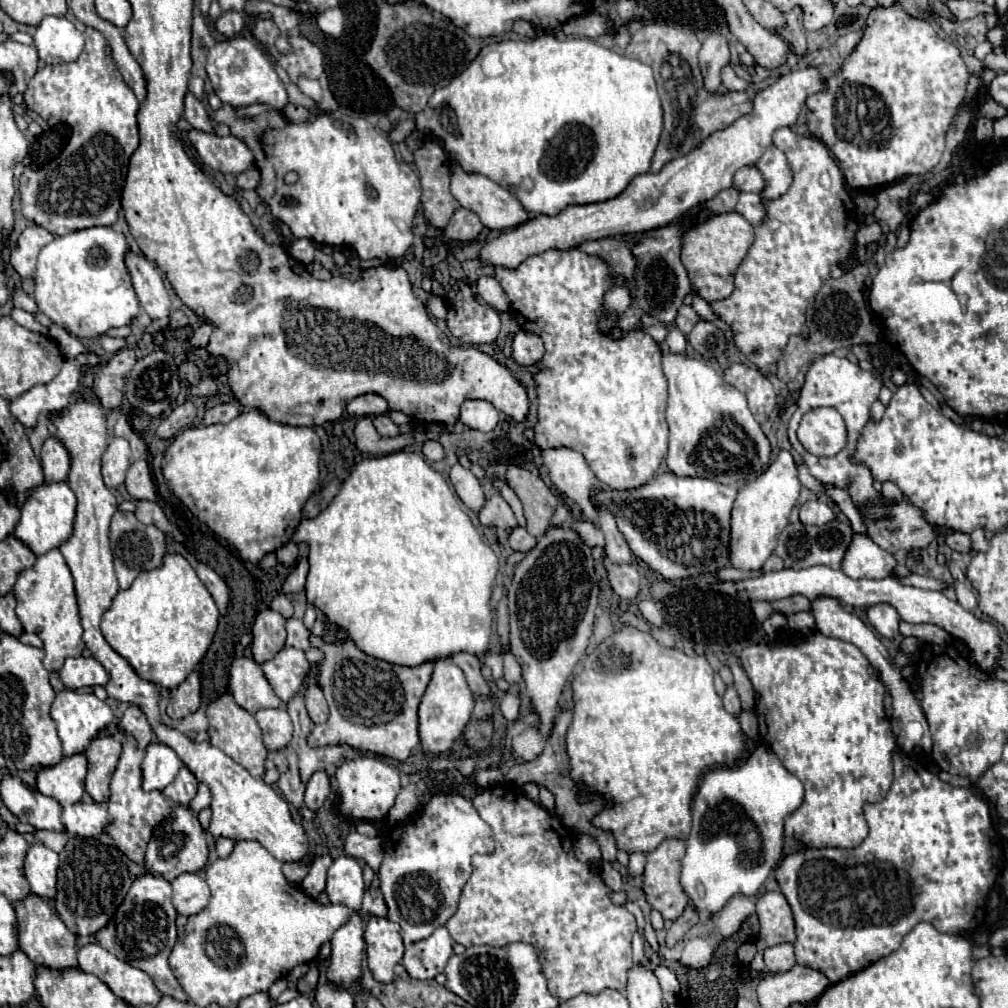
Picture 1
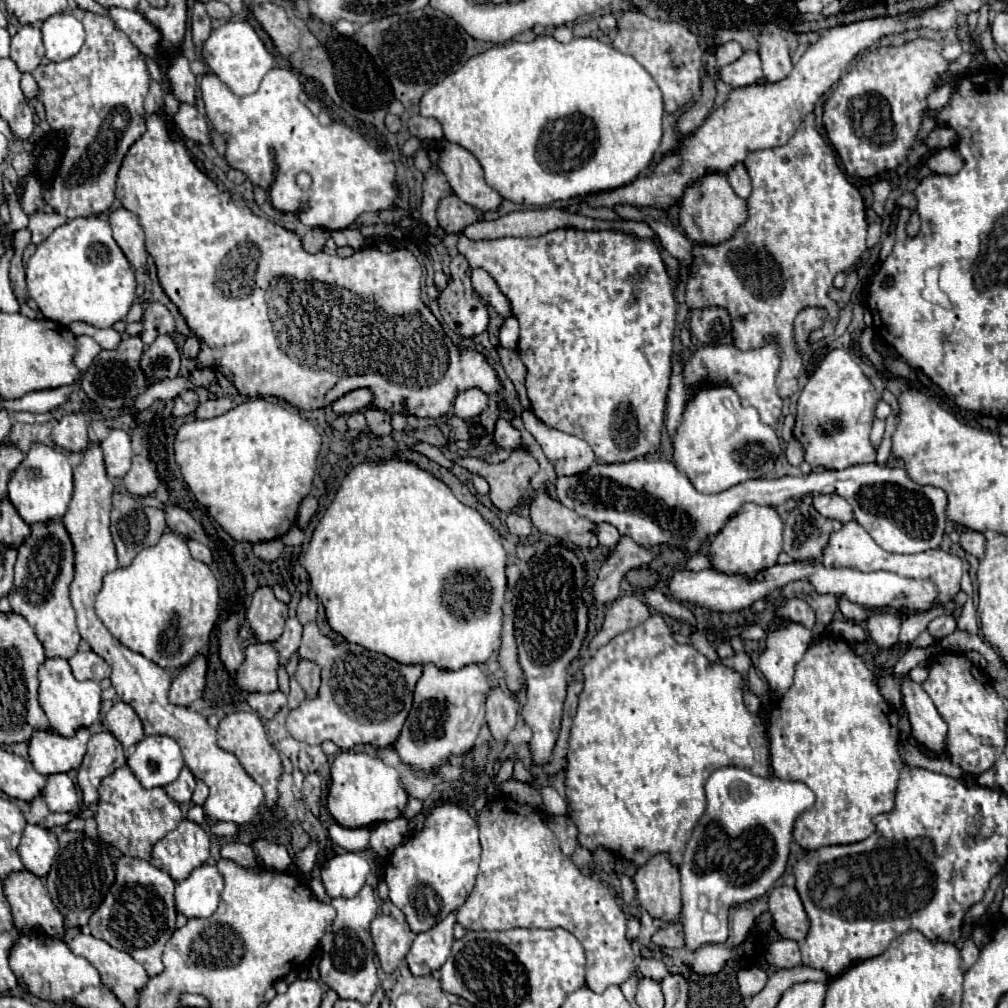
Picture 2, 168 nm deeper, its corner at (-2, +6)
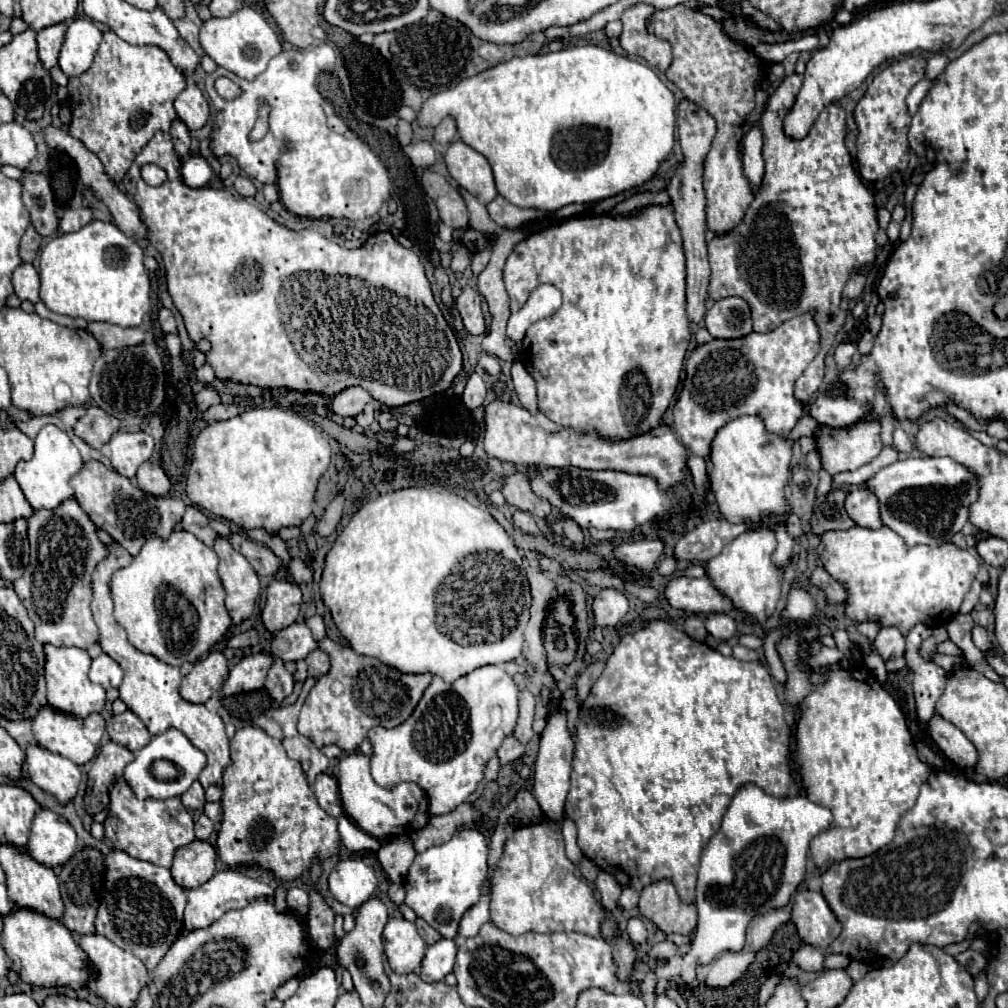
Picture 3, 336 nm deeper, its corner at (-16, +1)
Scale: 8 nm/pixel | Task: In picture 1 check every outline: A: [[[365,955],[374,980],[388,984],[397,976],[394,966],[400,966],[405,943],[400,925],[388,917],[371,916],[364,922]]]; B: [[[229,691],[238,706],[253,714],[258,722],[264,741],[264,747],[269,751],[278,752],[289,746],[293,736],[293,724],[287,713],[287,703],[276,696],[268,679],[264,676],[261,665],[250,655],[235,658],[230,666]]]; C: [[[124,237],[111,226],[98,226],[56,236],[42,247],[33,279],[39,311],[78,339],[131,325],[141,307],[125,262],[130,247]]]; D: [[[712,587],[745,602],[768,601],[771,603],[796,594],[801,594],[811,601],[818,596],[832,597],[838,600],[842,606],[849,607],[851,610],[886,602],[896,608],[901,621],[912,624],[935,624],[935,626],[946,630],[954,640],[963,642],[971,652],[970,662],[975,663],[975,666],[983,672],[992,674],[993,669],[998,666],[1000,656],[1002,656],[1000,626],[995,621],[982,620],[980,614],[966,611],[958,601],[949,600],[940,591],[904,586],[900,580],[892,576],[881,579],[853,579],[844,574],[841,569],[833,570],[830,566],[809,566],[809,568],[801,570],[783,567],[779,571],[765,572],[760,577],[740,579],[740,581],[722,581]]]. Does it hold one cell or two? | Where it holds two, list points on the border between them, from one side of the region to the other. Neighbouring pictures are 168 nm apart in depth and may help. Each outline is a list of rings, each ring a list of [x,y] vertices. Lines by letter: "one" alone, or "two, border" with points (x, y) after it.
A: one
B: two, border (286, 711), (276, 708), (265, 708), (258, 709), (253, 715)
C: one
D: one

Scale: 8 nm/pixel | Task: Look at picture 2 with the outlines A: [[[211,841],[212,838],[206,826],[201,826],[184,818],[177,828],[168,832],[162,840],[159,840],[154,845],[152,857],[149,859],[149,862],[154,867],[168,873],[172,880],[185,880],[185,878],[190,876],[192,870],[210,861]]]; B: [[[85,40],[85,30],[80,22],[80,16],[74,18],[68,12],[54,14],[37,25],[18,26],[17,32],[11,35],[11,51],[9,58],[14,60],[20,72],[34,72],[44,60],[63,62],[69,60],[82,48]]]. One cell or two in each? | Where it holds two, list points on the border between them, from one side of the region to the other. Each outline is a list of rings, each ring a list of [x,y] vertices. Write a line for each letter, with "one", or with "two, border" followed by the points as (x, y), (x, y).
A: one
B: two, border (40, 24), (40, 35), (45, 59)

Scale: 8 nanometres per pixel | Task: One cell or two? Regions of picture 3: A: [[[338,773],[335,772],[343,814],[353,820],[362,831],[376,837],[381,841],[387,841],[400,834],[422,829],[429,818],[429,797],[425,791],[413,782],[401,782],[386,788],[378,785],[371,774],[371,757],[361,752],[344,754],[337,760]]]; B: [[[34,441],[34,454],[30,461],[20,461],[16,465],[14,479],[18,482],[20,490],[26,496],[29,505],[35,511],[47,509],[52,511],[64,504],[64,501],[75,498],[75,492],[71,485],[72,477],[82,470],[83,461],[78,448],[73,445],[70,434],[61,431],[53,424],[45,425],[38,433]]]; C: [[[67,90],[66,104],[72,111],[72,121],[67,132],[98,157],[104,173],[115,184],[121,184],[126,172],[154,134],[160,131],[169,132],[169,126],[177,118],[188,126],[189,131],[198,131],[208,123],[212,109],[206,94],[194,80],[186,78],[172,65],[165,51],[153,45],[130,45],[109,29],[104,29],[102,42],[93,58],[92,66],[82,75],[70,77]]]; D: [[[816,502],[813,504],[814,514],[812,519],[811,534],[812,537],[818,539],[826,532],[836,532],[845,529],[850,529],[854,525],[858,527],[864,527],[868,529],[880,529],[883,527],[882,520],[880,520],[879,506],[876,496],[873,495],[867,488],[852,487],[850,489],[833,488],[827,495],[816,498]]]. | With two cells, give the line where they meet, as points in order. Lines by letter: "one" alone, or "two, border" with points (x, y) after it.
A: one
B: one
C: two, border (188, 79), (173, 101), (173, 108), (177, 117)
D: two, border (848, 489), (843, 501), (843, 508), (847, 516), (855, 524)

